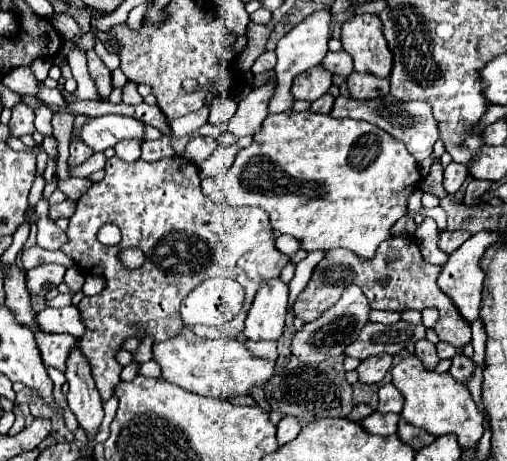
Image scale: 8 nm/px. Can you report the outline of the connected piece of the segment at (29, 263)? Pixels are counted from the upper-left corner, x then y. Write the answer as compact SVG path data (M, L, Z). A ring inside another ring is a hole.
M31 246L31 248L25 248L21 252L21 266L23 266L23 270L41 266L45 262L57 262L57 264L63 264L65 268L75 266L75 262L67 254L63 254L59 250L57 252L49 252L49 250L43 250L39 246Z

